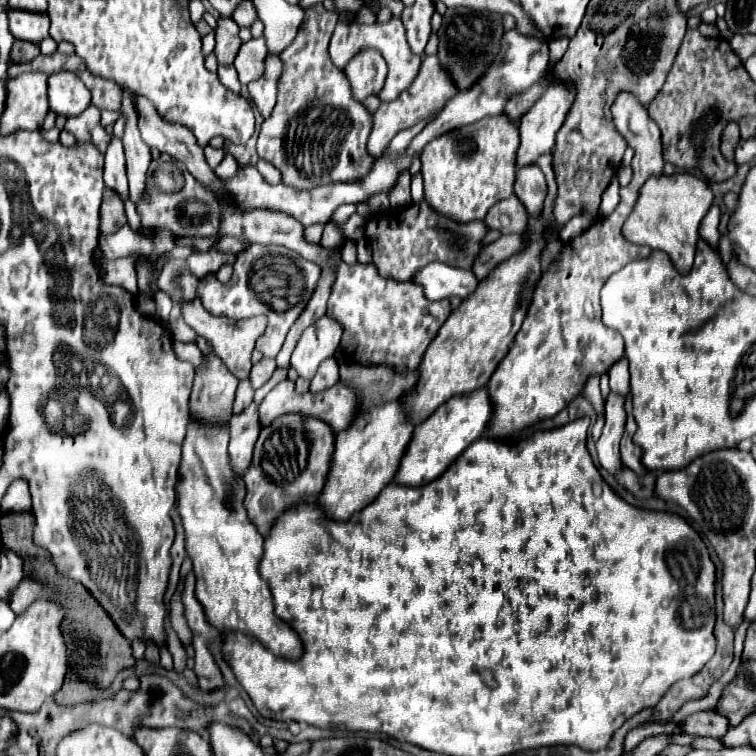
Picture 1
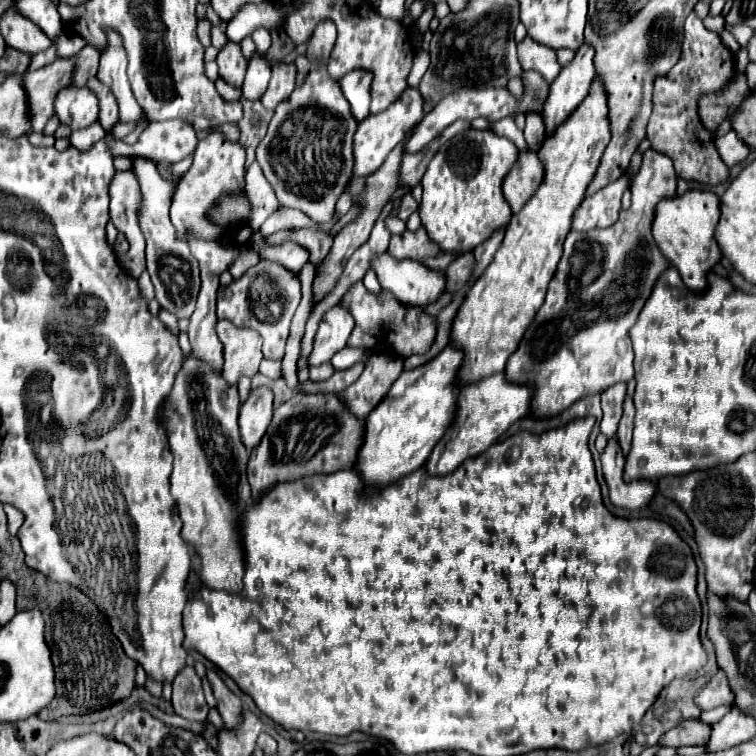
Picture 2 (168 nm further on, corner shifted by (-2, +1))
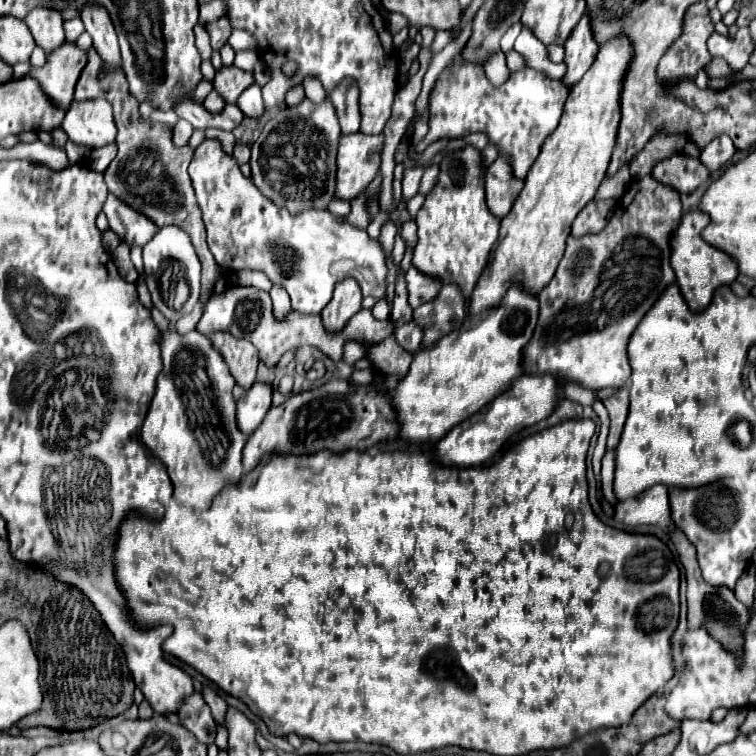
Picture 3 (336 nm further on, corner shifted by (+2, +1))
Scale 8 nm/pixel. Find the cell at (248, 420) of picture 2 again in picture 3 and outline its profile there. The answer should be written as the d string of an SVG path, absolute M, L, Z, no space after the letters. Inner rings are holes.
M256 381L244 397L238 399L238 429L244 435L250 435L264 419L272 403L272 383L266 381Z

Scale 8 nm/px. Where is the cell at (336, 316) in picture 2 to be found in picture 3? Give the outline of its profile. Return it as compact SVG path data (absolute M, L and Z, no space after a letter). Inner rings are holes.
M346 277L334 289L332 301L322 311L322 321L328 331L340 331L346 321L360 311L362 291L358 289L358 281L354 277Z

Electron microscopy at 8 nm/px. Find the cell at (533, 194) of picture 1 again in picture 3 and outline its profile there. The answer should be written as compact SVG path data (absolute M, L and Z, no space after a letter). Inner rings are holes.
M498 157L484 175L484 189L486 189L486 203L490 211L502 219L510 213L524 181L512 177L512 169L504 157Z

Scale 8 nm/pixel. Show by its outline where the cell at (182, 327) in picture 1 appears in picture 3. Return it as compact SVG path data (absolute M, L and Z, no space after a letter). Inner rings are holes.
M143 272L143 274L141 276L142 277L139 278L136 281L136 287L137 287L138 297L140 299L140 302L145 307L147 307L148 309L150 309L152 307L152 301L151 301L150 292L149 292L148 287L147 287L146 283L145 283L146 273Z

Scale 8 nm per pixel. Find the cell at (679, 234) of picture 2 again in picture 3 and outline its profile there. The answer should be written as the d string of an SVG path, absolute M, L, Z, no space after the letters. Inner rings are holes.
M688 211L684 213L680 227L676 229L672 237L672 267L676 271L676 283L680 287L682 297L690 305L690 311L694 313L710 305L714 289L722 285L732 285L738 277L738 263L732 257L728 257L724 251L714 249L712 245L702 241L700 233L708 225L708 221L710 221L708 215L700 211Z

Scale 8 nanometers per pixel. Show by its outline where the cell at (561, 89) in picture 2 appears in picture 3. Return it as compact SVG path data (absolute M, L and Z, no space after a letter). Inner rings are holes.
M588 11L582 15L582 21L578 21L578 25L574 27L574 33L570 33L564 47L566 47L564 63L568 67L568 73L562 81L566 87L572 87L590 69L590 65L594 63L594 57L598 53L598 45L594 41Z

